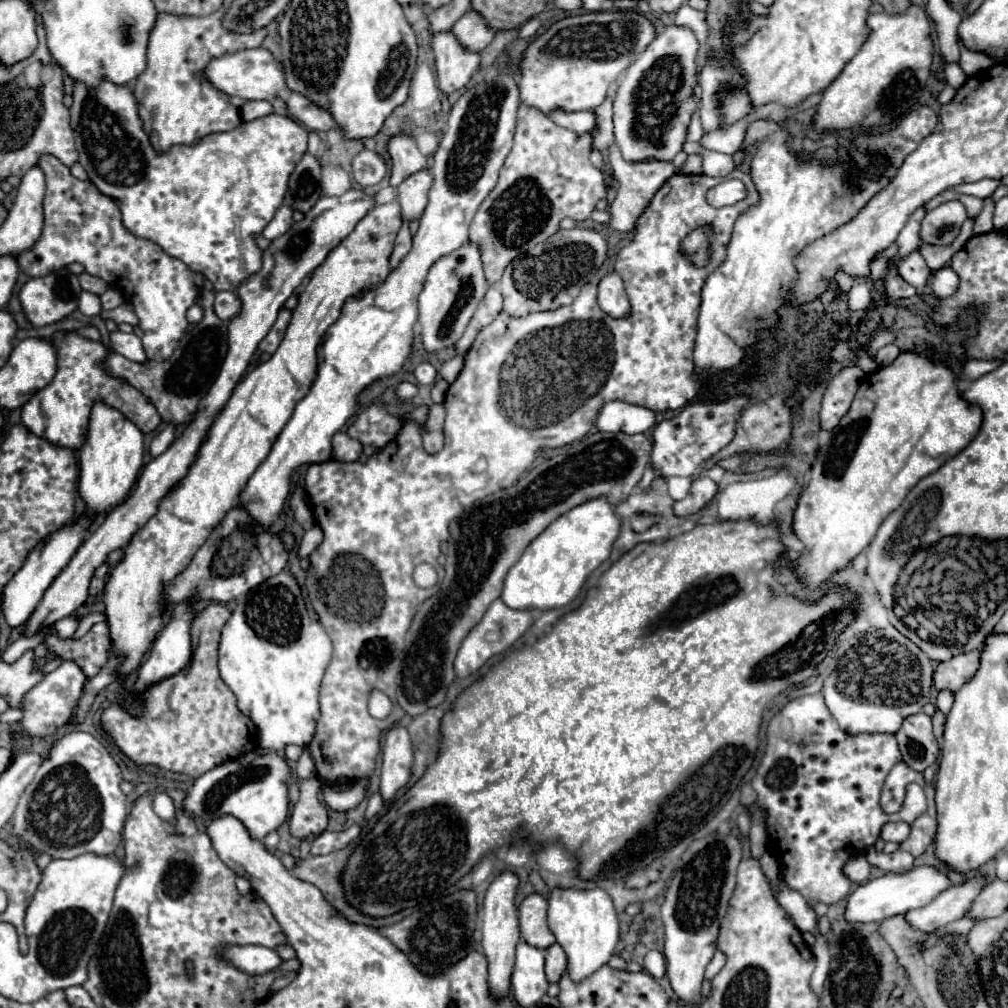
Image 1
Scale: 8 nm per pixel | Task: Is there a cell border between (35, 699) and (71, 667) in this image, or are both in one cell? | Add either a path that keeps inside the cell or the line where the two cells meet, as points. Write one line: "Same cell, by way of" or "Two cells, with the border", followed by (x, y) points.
Same cell, by way of (35, 698)

